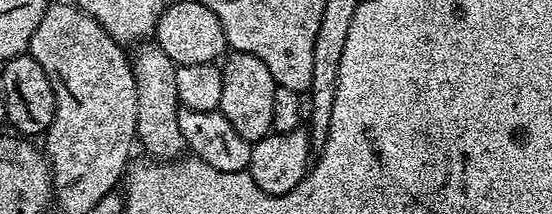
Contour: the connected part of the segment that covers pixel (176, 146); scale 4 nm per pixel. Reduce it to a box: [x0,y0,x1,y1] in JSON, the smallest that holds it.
[132,41,187,161]

